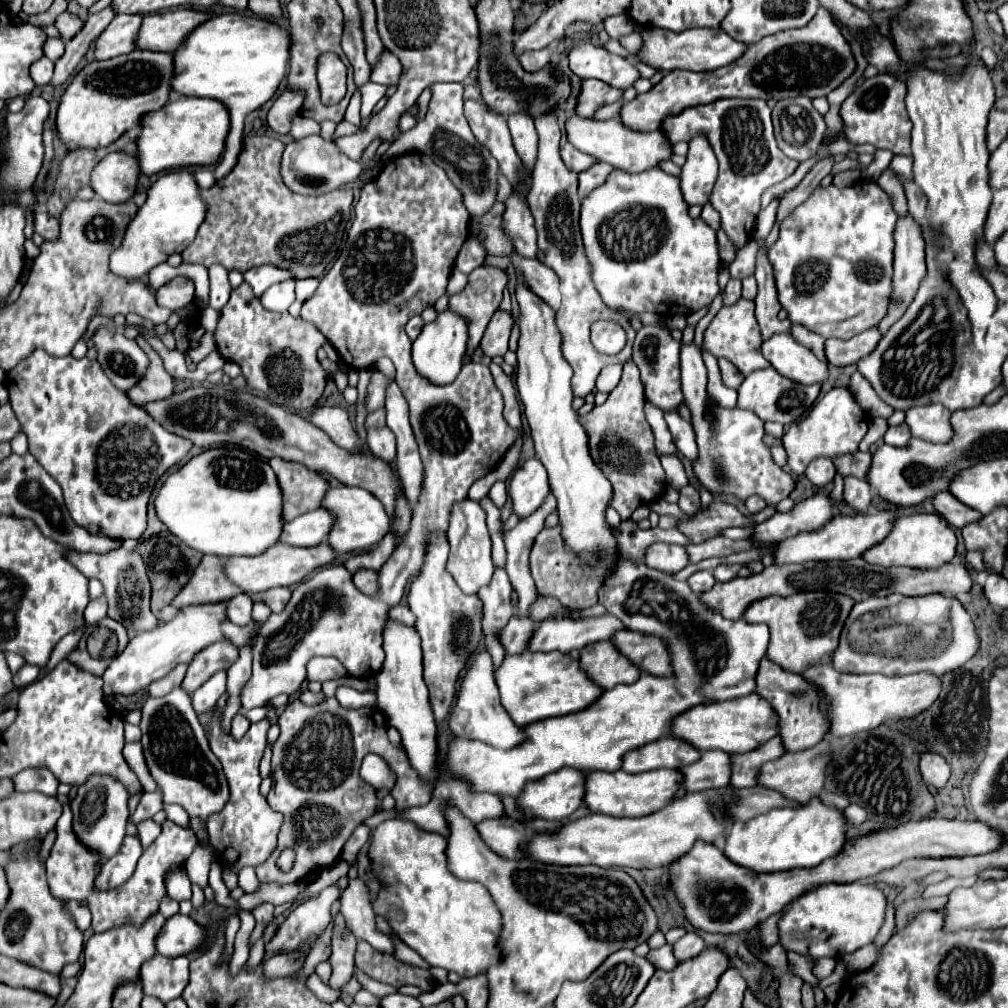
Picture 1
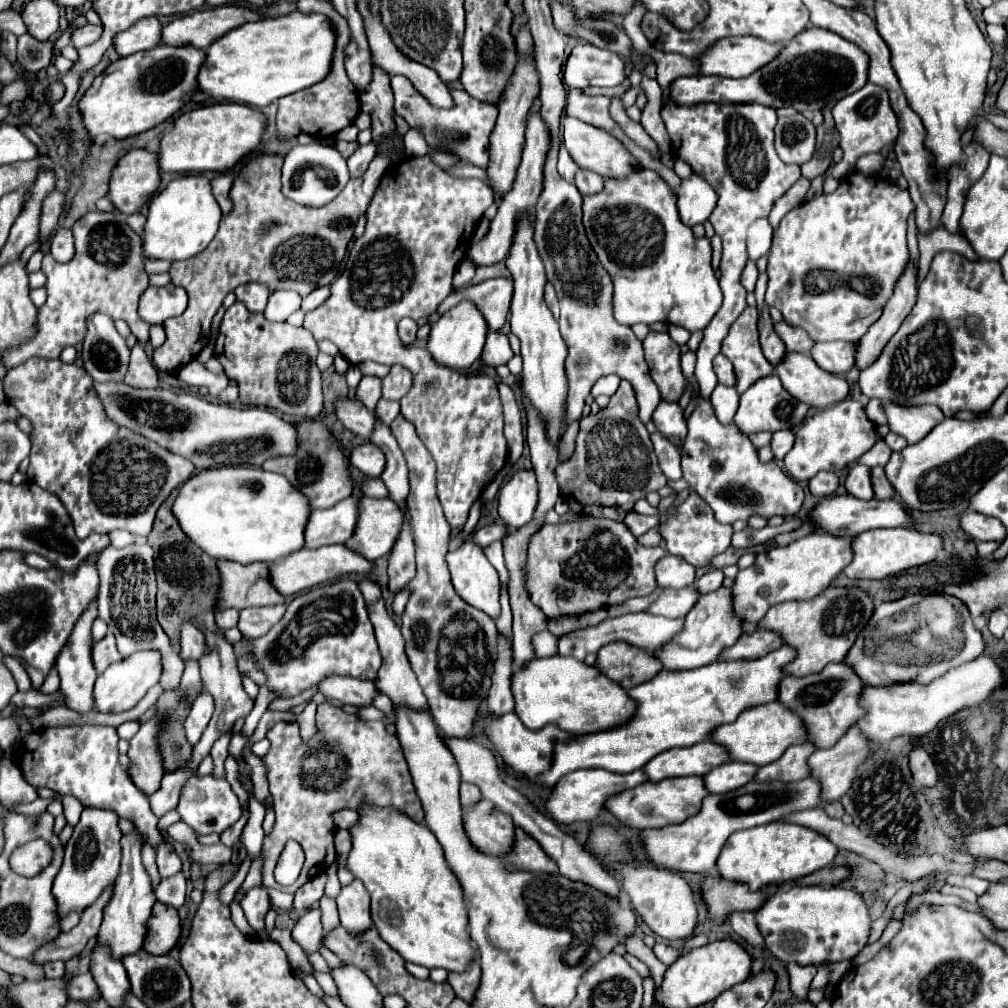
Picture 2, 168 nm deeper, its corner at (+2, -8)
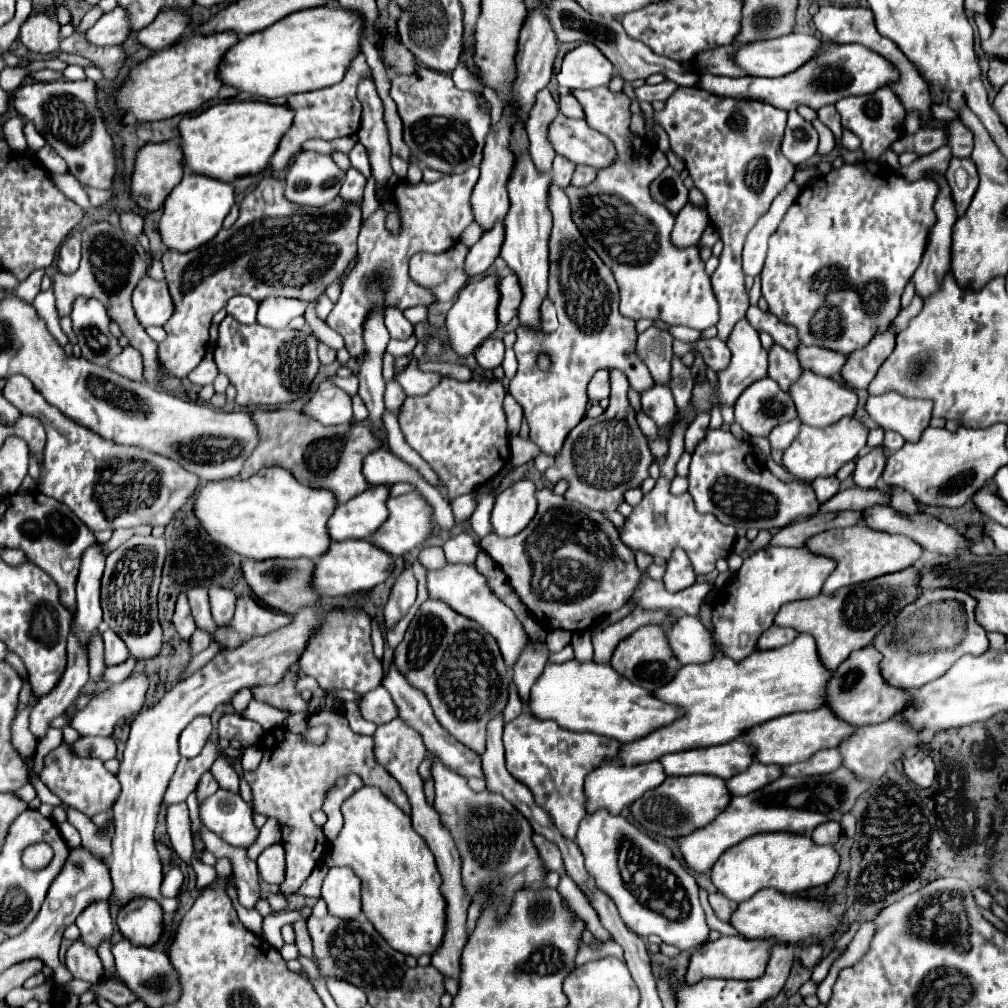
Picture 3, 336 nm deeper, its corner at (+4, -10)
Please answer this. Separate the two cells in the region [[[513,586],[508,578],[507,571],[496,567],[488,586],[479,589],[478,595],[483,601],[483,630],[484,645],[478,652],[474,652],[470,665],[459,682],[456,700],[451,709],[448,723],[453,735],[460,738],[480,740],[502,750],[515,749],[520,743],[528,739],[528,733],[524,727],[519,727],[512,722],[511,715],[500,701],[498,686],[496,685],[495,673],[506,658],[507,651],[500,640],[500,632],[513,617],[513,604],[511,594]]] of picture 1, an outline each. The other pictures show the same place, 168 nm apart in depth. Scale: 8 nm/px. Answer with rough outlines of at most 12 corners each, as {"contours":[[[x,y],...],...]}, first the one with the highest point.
{"contours":[[[507,571],[478,592],[494,673],[507,655],[500,632],[513,617]],[[486,646],[463,673],[448,723],[506,751],[528,739],[501,704]]]}

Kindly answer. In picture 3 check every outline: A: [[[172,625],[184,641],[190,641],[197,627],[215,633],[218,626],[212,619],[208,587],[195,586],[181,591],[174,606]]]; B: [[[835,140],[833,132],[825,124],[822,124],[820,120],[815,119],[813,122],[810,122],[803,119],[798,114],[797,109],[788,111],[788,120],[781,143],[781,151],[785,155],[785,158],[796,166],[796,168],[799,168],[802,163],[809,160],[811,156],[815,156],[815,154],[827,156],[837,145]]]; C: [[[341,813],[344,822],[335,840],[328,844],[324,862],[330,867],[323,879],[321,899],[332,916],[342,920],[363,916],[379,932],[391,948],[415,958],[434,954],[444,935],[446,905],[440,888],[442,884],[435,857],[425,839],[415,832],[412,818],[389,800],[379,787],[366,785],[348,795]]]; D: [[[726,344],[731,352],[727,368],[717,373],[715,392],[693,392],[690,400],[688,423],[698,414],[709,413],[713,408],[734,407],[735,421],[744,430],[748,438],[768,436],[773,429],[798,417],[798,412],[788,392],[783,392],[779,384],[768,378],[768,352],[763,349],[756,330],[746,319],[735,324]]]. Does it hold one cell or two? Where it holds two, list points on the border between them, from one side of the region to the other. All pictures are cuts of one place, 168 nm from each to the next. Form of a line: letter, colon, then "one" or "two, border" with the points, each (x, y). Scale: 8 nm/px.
A: two, border (186, 591), (190, 613), (197, 626)
B: two, border (812, 122), (811, 125), (817, 133), (816, 153)
C: two, border (330, 867), (347, 866), (354, 871), (361, 883), (360, 901), (363, 915)
D: two, border (767, 377), (760, 377), (753, 381), (736, 398), (734, 406)

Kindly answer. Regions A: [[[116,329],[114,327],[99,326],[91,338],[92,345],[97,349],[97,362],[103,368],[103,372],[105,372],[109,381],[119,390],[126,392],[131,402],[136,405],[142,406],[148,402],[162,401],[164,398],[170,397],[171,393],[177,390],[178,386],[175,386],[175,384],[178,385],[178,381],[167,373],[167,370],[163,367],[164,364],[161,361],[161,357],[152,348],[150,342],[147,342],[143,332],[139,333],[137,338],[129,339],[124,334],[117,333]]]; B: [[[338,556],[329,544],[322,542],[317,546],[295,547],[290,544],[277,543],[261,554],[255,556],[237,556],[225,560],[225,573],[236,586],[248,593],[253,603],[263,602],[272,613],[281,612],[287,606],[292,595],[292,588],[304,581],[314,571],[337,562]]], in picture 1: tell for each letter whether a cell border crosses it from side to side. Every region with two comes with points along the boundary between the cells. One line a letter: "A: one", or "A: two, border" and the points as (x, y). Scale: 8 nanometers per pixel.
A: two, border (135, 339), (136, 344), (146, 356), (147, 364), (145, 373), (127, 392)
B: two, border (291, 588), (289, 586), (269, 588), (264, 592), (255, 592), (250, 595)

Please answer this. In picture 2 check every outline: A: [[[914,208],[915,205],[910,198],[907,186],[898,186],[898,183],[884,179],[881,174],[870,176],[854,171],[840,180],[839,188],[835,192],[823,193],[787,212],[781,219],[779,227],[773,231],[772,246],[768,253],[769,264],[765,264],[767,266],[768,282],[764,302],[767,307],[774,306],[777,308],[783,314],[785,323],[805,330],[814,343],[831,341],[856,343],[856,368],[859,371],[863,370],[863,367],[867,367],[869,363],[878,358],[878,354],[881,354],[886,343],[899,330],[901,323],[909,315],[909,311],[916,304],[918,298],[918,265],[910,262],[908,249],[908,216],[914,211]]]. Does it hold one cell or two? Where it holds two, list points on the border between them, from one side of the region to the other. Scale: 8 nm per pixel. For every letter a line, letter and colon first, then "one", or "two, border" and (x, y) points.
A: two, border (909, 260), (896, 279), (891, 294), (882, 307), (881, 313), (857, 343)

